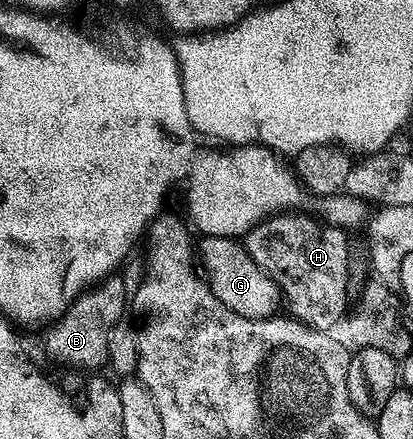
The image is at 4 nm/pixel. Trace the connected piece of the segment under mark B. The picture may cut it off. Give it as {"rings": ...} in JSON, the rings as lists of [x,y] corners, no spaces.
{"rings":[[[109,277],[99,285],[79,295],[66,309],[61,319],[51,324],[48,340],[44,347],[48,355],[56,363],[64,367],[77,367],[80,371],[92,371],[95,367],[105,366],[108,363],[108,336],[107,325],[115,325],[126,315],[126,283],[123,278]]]}

